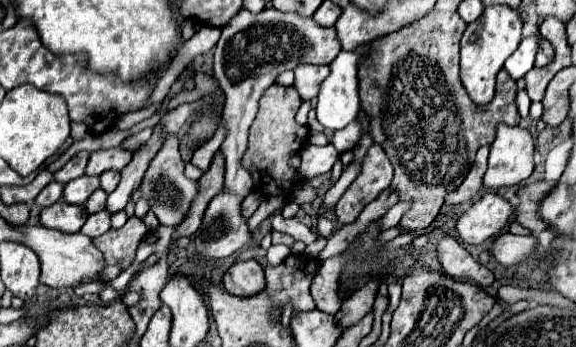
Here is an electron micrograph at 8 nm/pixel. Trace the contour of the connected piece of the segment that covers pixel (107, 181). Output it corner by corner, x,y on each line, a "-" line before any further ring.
103,172
103,174
101,174
101,188
103,188
107,194
111,194
111,192
117,188
119,180
121,180
121,174
119,174
119,172

